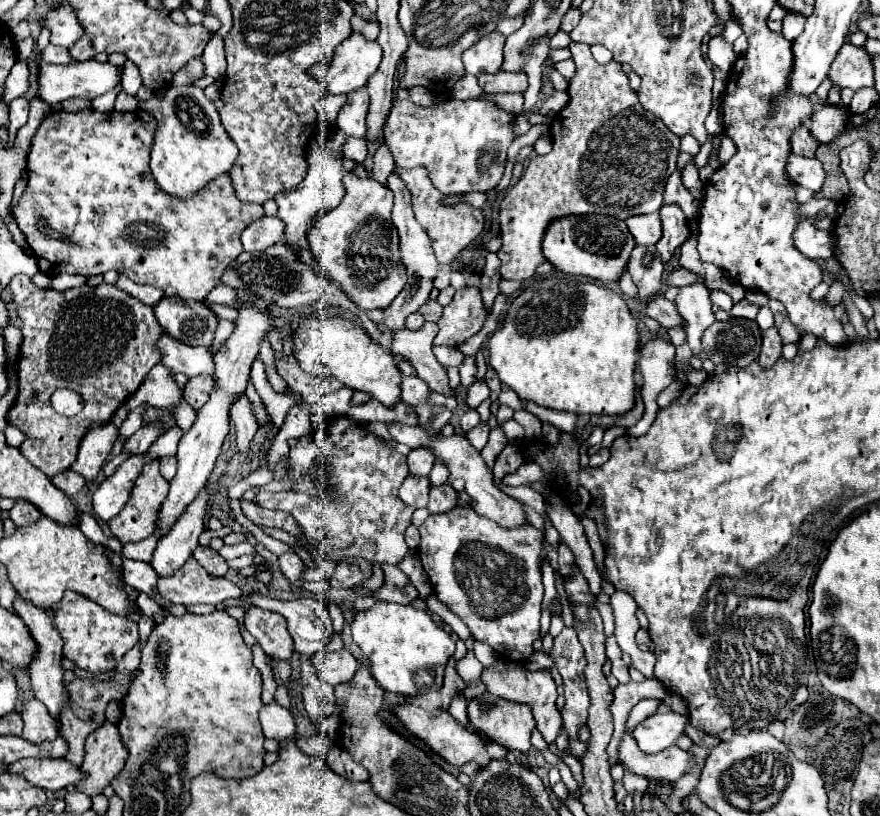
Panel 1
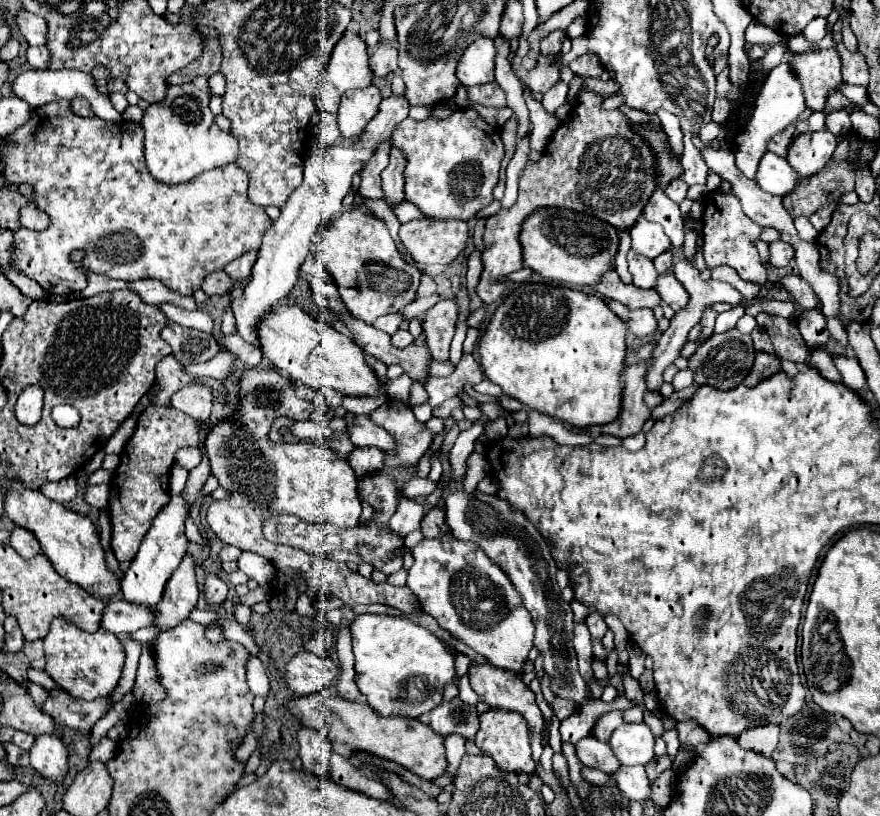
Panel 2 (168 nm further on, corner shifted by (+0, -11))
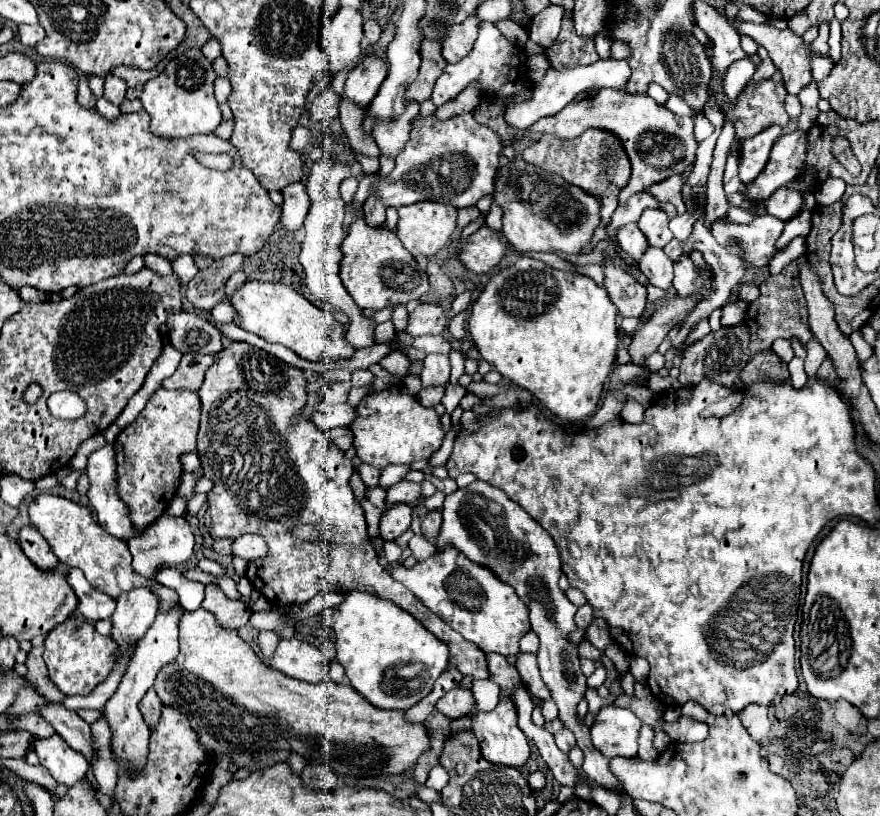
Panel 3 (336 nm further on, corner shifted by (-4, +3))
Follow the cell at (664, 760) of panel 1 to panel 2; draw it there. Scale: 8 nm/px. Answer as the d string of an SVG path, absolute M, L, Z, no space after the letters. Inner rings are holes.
M587 735L575 743L575 753L581 765L593 767L599 771L617 771L617 759L613 759L613 751L609 751L609 745L595 739L593 735Z

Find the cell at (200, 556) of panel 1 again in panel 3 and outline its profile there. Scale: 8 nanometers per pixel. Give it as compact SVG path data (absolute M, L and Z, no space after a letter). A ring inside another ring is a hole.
M215 583L207 585L205 601L201 607L207 609L209 613L213 613L217 617L217 621L227 629L239 629L251 617L251 611L247 605L243 605L241 601L229 599Z

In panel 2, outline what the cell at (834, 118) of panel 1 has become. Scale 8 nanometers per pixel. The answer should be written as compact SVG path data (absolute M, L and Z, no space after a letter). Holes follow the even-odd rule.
M829 131L799 133L787 149L787 163L797 171L799 181L815 175L825 167L837 147L837 137Z

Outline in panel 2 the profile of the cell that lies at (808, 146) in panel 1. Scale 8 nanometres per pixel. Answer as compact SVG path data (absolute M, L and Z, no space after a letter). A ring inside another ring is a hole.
M791 123L791 125L787 125L779 135L775 135L773 139L769 139L767 149L769 149L771 153L777 153L777 155L785 157L785 151L787 151L789 143L793 141L793 131L795 131L795 125L793 125L793 123Z

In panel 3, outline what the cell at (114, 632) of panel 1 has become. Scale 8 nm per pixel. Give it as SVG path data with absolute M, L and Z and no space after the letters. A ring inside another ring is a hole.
M69 617L61 625L53 627L45 639L43 659L49 669L51 681L65 695L87 695L97 683L101 683L115 665L117 643L111 635L101 635L95 627L79 617Z

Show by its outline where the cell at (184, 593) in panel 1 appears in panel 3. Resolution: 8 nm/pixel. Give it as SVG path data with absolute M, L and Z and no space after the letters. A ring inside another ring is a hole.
M67 569L67 581L75 589L75 595L79 597L79 613L87 621L109 619L113 615L117 599L93 589L93 585L89 585L89 581L79 569Z

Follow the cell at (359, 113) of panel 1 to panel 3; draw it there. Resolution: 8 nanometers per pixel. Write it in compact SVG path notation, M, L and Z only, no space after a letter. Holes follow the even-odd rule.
M381 57L363 59L345 81L345 97L359 107L367 107L377 95L383 79L387 77L387 63Z

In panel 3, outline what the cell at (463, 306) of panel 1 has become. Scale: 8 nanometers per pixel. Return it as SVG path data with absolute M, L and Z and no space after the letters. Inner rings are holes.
M419 303L409 313L407 333L411 335L443 335L447 331L447 315L439 303Z

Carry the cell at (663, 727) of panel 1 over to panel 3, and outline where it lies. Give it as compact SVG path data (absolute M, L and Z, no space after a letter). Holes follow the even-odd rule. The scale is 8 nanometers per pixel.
M607 705L597 713L595 725L591 727L593 745L605 757L633 757L637 755L637 739L643 721L623 707Z

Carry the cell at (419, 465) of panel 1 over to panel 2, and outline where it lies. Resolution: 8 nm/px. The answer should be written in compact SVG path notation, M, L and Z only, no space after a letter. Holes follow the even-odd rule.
M413 477L407 485L405 485L405 497L417 497L417 495L431 495L435 491L435 483L431 479L419 479L419 477Z

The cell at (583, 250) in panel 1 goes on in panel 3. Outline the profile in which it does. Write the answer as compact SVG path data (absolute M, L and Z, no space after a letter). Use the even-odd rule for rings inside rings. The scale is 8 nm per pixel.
M521 157L501 163L493 201L503 207L503 237L519 251L541 253L567 253L579 255L591 241L601 225L601 203L597 197L567 183L563 177L545 173Z

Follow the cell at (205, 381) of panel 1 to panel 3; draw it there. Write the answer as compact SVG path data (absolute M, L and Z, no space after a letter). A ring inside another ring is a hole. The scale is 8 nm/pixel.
M183 355L177 371L169 379L163 381L163 387L165 389L187 389L187 391L197 393L213 361L215 361L213 355Z

